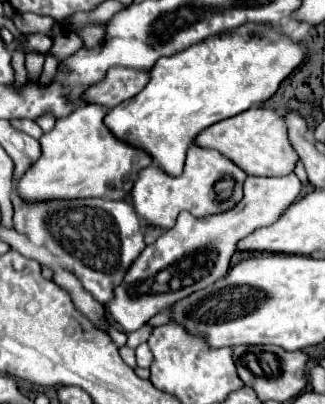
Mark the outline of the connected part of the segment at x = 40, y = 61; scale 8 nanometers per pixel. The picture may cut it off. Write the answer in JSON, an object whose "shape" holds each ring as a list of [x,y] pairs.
{"shape":[[[27,52],[25,54],[25,66],[32,82],[38,82],[43,70],[45,56],[43,54]]]}

